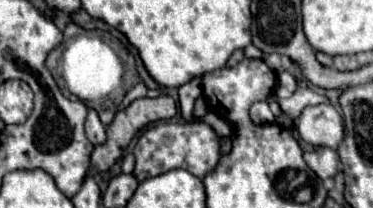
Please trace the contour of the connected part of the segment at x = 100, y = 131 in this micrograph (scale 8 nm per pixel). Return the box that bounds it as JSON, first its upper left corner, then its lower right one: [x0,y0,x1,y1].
[86,109,106,145]

